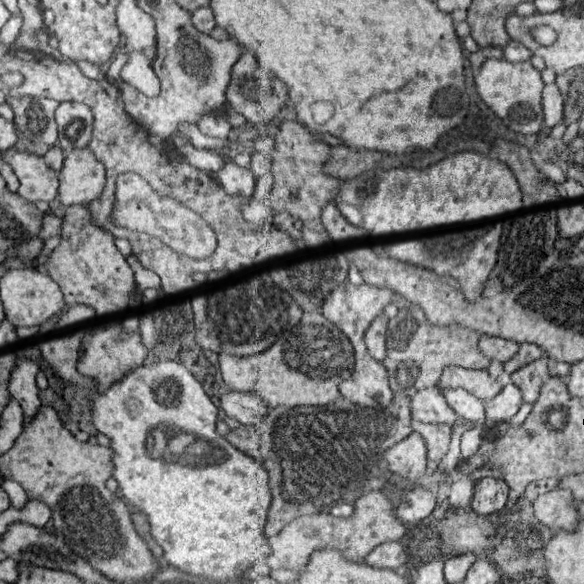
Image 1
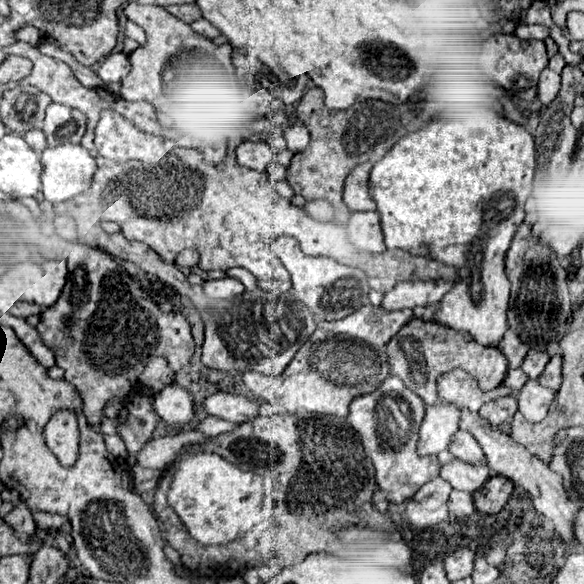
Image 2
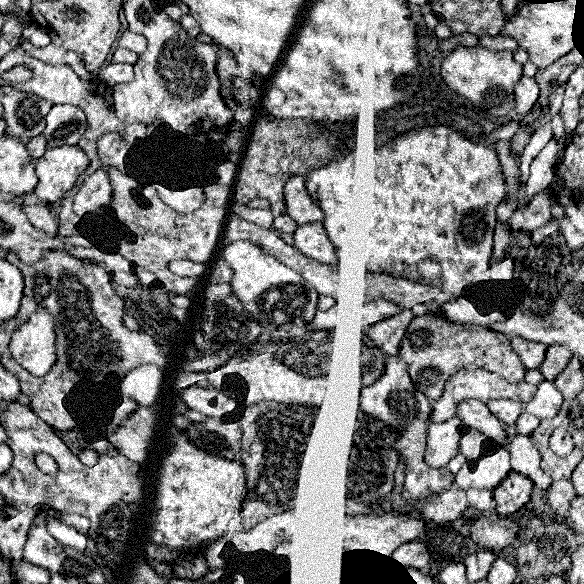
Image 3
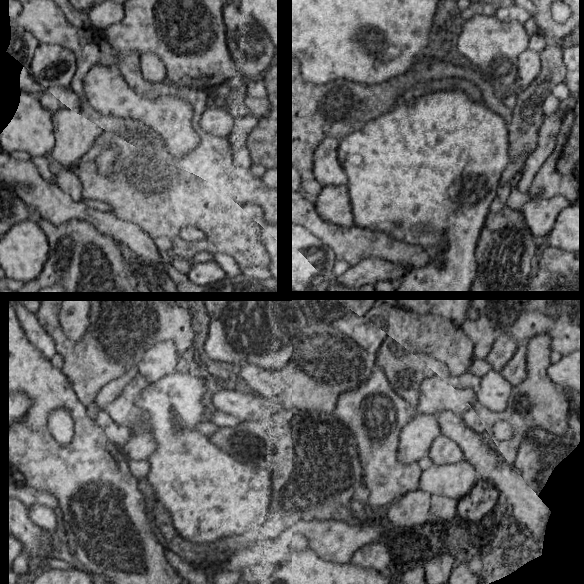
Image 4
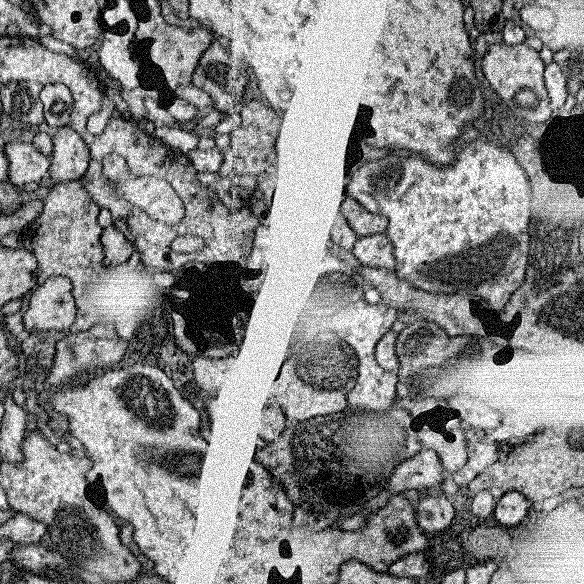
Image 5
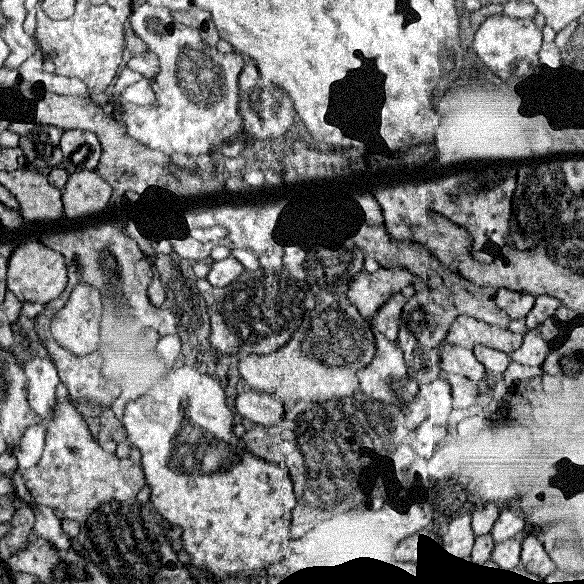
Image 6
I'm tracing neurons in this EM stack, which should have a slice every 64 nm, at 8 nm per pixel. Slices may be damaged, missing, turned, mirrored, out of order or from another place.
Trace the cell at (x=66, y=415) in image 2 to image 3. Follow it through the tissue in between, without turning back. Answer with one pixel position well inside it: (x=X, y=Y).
(x=46, y=464)

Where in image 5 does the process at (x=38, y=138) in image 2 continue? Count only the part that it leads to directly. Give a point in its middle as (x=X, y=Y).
(x=43, y=141)

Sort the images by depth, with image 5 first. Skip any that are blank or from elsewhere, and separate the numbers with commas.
5, 1, 6, 3, 4, 2

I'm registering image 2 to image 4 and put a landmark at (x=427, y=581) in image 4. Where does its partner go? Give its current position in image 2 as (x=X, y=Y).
(x=450, y=575)

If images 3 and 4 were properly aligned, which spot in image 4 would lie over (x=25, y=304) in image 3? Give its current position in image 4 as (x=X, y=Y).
(x=49, y=266)

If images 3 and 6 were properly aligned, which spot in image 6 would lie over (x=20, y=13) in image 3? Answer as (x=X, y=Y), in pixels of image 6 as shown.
(x=23, y=41)

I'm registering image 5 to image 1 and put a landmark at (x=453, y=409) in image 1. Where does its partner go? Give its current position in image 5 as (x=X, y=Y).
(x=472, y=421)

